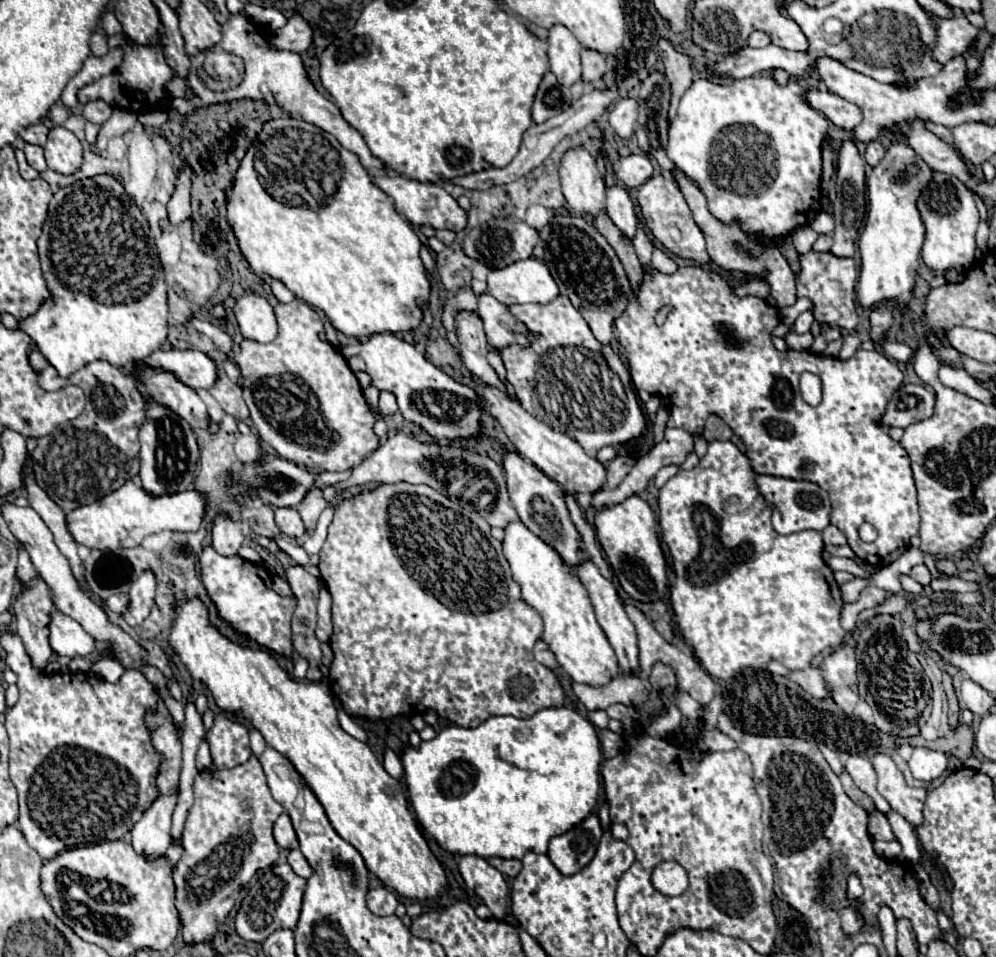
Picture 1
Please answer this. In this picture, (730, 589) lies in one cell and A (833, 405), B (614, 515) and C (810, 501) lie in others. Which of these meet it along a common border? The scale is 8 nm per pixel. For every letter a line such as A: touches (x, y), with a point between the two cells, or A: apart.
A: touches (751, 463)
B: touches (666, 553)
C: touches (771, 514)

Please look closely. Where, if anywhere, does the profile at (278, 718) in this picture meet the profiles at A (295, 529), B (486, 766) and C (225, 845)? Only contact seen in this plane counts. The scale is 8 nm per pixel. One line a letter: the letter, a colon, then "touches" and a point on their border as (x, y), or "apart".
A: apart
B: touches (419, 825)
C: touches (260, 733)

